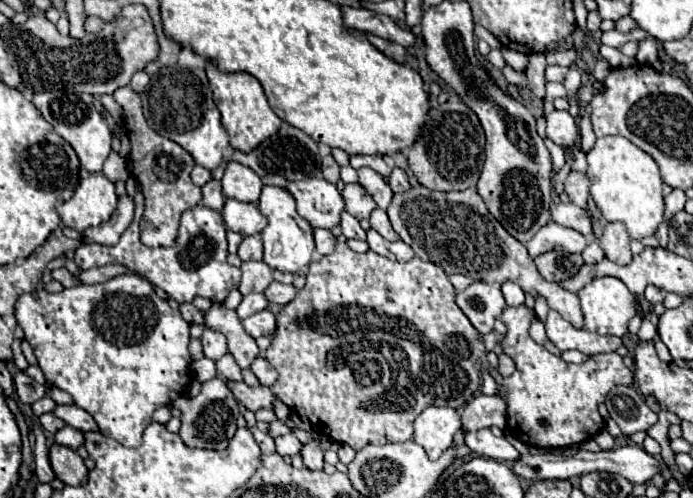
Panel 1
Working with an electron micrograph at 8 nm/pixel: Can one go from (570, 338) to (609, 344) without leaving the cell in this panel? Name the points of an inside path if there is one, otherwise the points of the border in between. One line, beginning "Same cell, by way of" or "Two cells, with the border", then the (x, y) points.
Same cell, by way of (589, 347)

